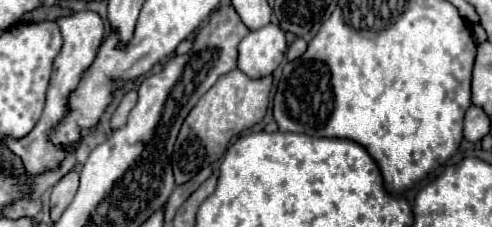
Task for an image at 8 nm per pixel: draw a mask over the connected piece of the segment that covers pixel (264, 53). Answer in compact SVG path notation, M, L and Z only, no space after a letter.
M277 24L253 30L239 44L239 68L249 78L269 76L281 64L285 48L285 32Z

